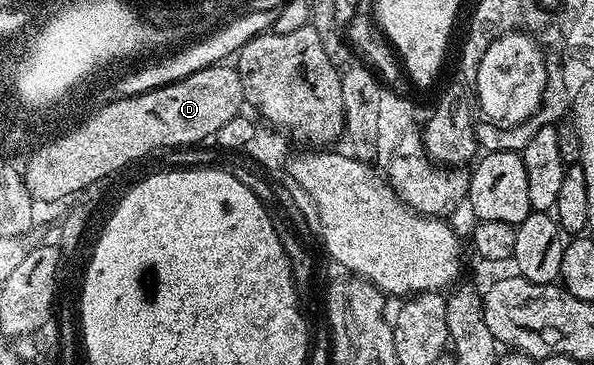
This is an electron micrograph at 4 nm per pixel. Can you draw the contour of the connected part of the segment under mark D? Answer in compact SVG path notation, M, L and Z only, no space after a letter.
M226 62L196 70L196 74L188 74L188 78L148 90L139 96L119 96L111 101L99 112L92 113L83 124L75 123L69 130L63 131L58 144L50 144L50 152L46 152L46 164L38 164L38 168L30 172L30 188L34 188L38 196L46 196L46 200L50 200L50 196L58 196L58 192L70 192L86 184L86 181L113 177L117 163L153 157L161 148L182 148L185 144L198 144L206 139L209 141L216 136L220 126L227 125L244 108L237 70Z

